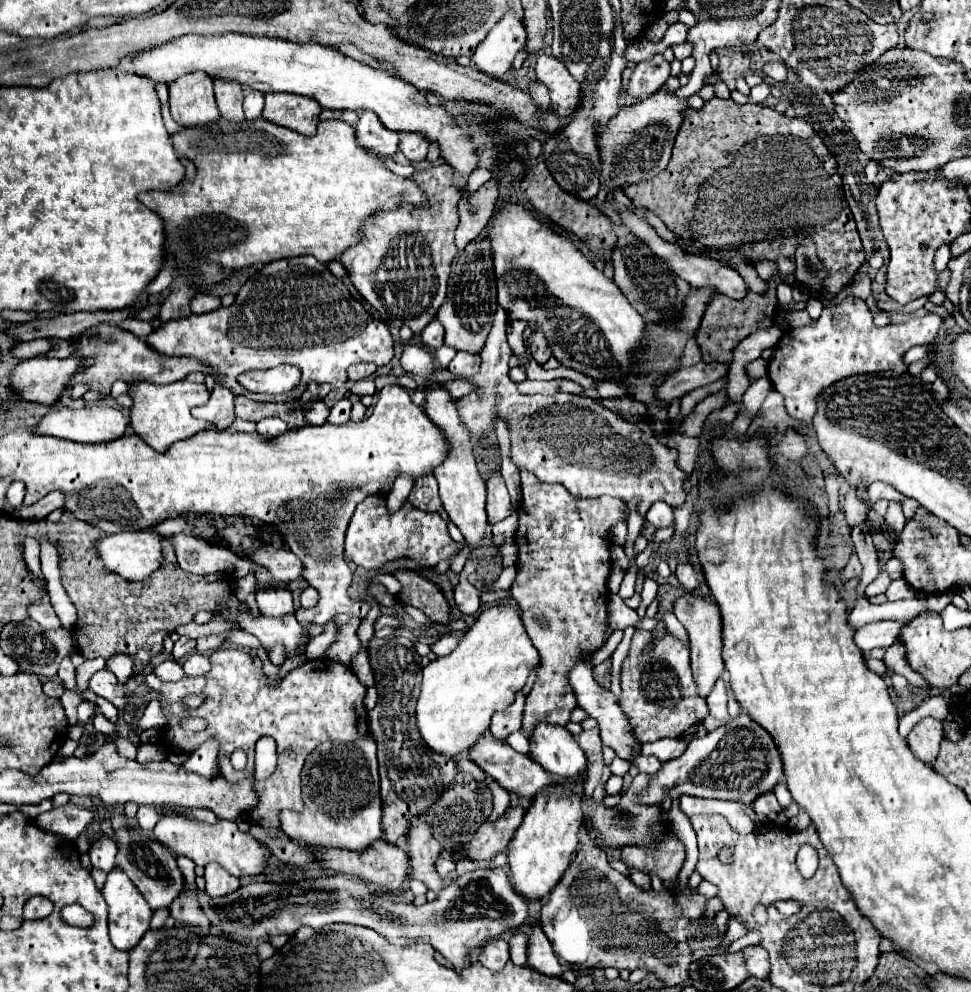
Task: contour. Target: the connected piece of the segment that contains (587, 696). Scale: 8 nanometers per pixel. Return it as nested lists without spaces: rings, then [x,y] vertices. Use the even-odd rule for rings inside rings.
[[[577,662],[577,664],[569,670],[569,684],[571,684],[573,692],[575,692],[577,706],[583,708],[591,718],[597,720],[599,730],[601,730],[601,740],[603,740],[603,744],[611,746],[611,748],[615,750],[615,754],[617,754],[619,758],[625,758],[625,760],[631,758],[631,750],[639,752],[639,744],[641,744],[641,742],[633,736],[631,726],[627,726],[627,716],[625,716],[623,710],[619,708],[617,698],[615,698],[611,692],[603,690],[603,688],[595,682],[595,678],[593,678],[593,666],[591,666],[591,664],[587,664],[587,662]]]

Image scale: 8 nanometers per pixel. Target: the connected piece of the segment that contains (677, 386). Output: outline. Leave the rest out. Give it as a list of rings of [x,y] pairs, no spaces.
[[[699,362],[695,366],[681,368],[679,372],[675,372],[675,376],[667,376],[667,380],[657,388],[657,400],[661,406],[669,406],[669,400],[681,398],[683,394],[695,388],[723,380],[727,372],[729,372],[729,366],[721,362],[711,362],[711,364]]]

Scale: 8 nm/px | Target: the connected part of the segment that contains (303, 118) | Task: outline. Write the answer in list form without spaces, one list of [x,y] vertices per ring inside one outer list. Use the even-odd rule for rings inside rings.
[[[267,94],[265,96],[265,108],[263,108],[263,118],[295,130],[305,136],[313,136],[319,120],[319,104],[307,96],[295,96],[295,94]]]

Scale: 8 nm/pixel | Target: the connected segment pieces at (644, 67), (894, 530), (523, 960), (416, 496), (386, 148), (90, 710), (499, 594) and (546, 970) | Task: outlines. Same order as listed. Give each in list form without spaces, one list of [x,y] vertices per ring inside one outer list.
[[[657,54],[655,58],[651,58],[647,62],[639,62],[633,68],[627,92],[631,96],[635,96],[635,98],[651,96],[651,94],[655,94],[667,82],[669,74],[671,74],[669,64],[663,60],[661,54]]]
[[[891,500],[891,502],[889,502],[889,512],[885,514],[885,522],[887,522],[889,534],[891,534],[893,538],[903,530],[905,516],[903,516],[903,512],[901,512],[901,504],[899,504],[897,500]]]
[[[515,932],[509,938],[509,950],[511,950],[515,966],[527,966],[527,940],[529,936],[523,932]]]
[[[427,476],[427,480],[419,480],[419,484],[413,486],[407,502],[423,512],[439,512],[443,508],[443,502],[437,494],[435,476]]]
[[[363,112],[357,126],[357,140],[363,148],[391,158],[399,152],[399,132],[385,128],[375,112]]]
[[[83,702],[79,708],[77,708],[77,724],[81,728],[87,726],[87,720],[95,714],[95,704],[93,702]]]
[[[500,589],[496,591],[484,591],[481,593],[480,598],[481,598],[481,602],[489,605],[493,605],[506,598],[508,600],[511,600],[512,596],[511,596],[510,590]]]
[[[539,926],[533,930],[533,936],[531,936],[529,966],[547,976],[561,976],[563,972],[557,956],[553,954],[551,944],[547,942],[547,936],[543,936],[543,930]]]

